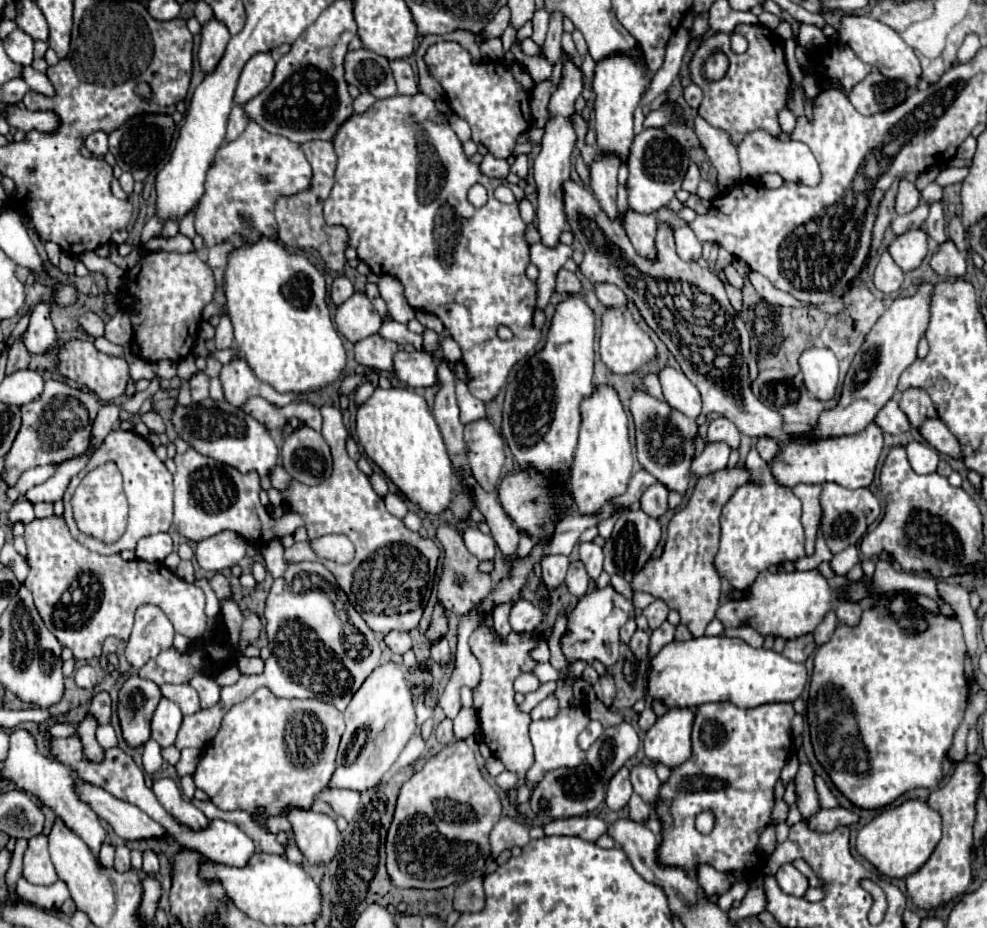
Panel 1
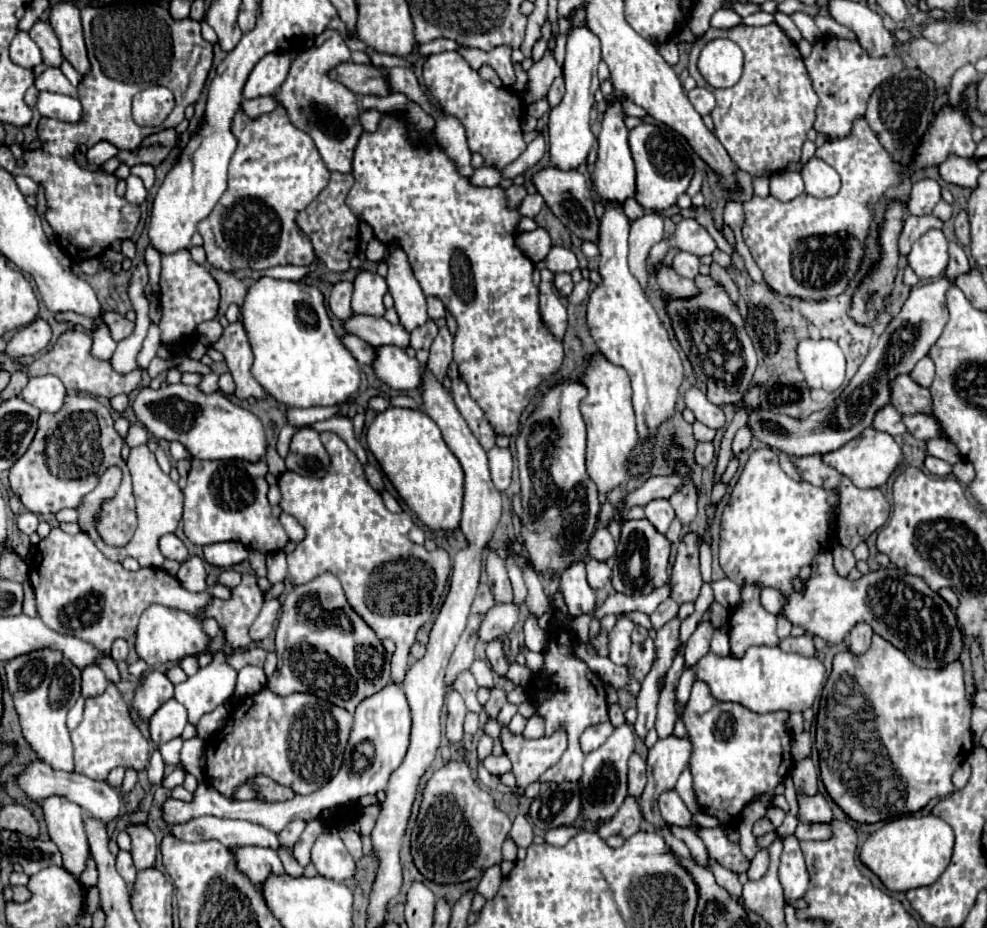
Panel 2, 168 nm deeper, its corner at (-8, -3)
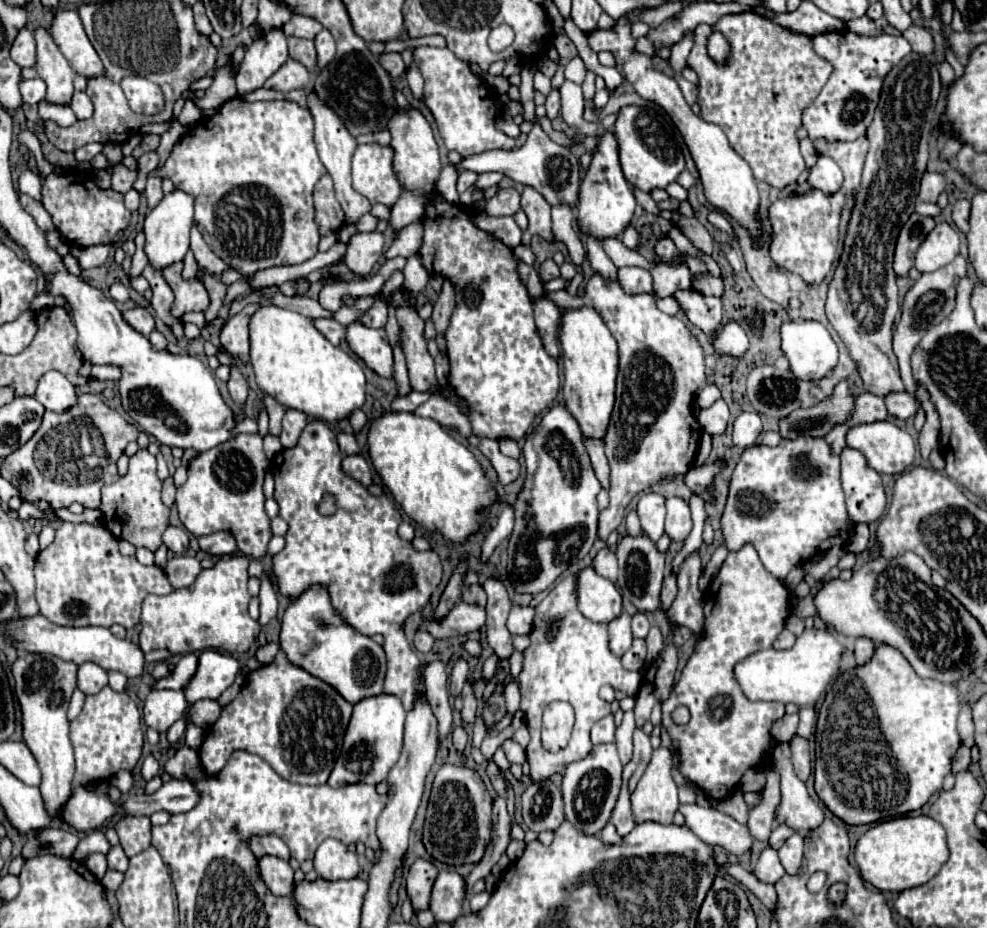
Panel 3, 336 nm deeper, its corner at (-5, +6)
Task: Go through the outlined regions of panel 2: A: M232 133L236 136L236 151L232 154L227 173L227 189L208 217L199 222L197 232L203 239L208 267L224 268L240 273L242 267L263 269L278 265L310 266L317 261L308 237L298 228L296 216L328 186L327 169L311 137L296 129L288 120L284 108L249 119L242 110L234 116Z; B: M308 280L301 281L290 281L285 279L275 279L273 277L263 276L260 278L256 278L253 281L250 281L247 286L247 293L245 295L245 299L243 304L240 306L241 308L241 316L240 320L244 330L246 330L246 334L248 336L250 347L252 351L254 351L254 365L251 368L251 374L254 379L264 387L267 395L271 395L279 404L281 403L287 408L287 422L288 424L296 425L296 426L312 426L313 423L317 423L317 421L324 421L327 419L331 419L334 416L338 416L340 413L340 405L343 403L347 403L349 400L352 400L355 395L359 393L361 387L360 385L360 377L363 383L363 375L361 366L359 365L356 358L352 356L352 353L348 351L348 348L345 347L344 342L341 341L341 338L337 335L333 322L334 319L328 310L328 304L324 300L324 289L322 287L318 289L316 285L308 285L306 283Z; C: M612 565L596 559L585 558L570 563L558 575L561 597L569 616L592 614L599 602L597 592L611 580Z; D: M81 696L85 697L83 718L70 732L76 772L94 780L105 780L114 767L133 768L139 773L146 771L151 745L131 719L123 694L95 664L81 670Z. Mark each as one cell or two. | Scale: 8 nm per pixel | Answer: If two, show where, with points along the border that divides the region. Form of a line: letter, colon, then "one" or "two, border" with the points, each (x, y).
A: one
B: two, border (339, 405), (337, 403), (287, 408)
C: two, border (585, 560), (585, 579), (597, 591)
D: two, border (109, 682), (100, 694), (85, 698)

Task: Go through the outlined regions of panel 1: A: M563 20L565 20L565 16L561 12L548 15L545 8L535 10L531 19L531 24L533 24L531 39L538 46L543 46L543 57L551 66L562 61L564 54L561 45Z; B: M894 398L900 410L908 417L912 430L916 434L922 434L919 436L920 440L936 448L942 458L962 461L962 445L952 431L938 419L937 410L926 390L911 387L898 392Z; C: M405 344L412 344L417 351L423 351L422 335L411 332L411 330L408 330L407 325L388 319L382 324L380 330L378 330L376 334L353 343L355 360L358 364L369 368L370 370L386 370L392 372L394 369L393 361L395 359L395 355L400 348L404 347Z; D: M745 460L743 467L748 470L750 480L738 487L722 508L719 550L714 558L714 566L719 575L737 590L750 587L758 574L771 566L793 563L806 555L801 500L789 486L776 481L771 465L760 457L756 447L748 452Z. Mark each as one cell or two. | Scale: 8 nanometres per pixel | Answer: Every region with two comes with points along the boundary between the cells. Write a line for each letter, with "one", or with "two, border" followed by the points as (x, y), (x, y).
A: two, border (550, 15), (547, 30), (543, 45)
B: two, border (937, 417), (927, 417), (914, 430)
C: two, border (377, 334), (385, 339), (394, 341), (400, 347)
D: one

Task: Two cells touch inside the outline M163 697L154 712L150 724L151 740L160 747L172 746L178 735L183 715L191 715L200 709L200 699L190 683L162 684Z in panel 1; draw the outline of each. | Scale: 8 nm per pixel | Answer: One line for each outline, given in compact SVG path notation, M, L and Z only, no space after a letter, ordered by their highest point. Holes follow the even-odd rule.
M190 683L162 684L160 691L164 698L178 705L182 715L191 715L201 710L198 692Z
M162 697L152 716L151 740L158 742L160 747L174 745L182 719L183 715L178 705Z

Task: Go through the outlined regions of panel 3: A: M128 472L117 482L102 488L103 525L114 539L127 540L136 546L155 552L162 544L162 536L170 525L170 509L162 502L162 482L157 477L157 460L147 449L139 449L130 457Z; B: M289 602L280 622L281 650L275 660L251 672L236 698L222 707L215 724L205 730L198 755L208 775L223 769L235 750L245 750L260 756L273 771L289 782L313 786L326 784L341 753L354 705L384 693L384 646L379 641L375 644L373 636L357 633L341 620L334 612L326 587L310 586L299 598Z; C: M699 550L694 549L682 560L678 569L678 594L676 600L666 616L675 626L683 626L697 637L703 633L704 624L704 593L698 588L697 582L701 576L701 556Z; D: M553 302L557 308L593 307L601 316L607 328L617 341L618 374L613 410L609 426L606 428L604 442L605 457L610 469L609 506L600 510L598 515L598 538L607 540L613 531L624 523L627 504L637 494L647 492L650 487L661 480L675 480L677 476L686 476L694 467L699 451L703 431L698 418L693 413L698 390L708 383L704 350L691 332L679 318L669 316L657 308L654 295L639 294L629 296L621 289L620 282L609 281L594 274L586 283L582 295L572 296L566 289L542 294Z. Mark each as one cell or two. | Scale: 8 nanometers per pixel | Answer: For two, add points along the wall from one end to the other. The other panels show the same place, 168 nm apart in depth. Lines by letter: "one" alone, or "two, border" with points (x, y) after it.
A: one
B: two, border (281, 649), (294, 663), (299, 664), (316, 677), (332, 685), (353, 705)
C: one
D: one

